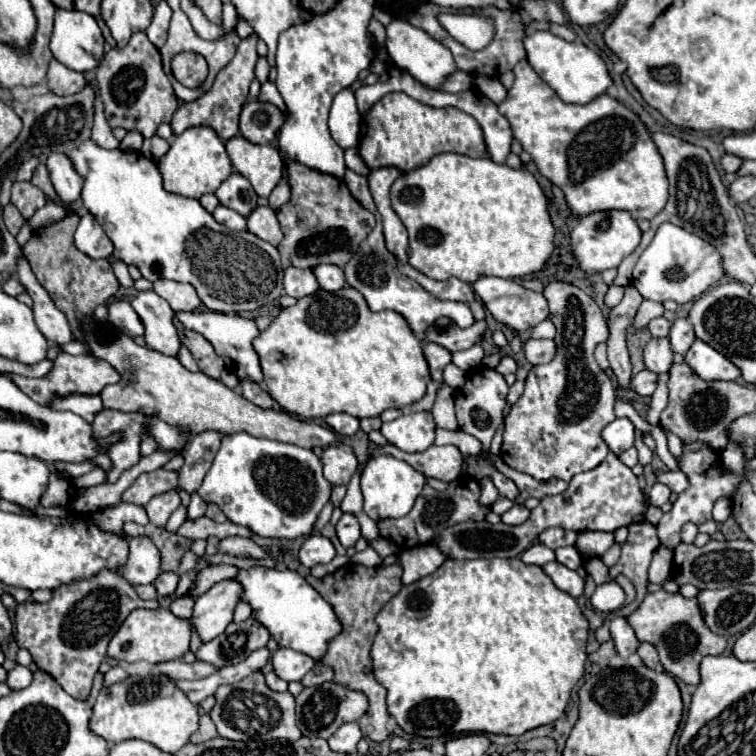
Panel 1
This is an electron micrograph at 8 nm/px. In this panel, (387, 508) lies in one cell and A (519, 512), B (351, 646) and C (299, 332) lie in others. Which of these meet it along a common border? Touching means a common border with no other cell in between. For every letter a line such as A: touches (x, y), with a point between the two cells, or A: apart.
A: apart
B: apart
C: apart

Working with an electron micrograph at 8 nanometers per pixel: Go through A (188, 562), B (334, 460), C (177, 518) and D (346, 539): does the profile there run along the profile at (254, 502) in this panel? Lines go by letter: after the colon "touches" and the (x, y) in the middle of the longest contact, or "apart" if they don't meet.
A: apart
B: touches (323, 473)
C: apart
D: apart

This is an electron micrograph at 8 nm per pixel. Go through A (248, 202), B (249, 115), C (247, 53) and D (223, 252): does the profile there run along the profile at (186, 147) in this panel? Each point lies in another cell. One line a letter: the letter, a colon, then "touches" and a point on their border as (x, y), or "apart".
A: touches (223, 181)
B: apart
C: touches (203, 125)
D: touches (169, 191)

